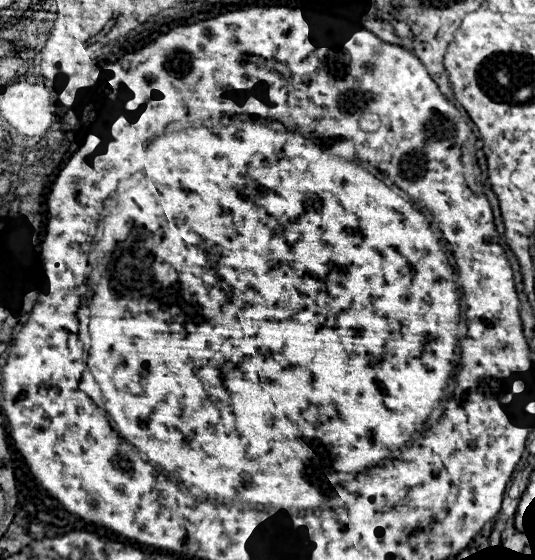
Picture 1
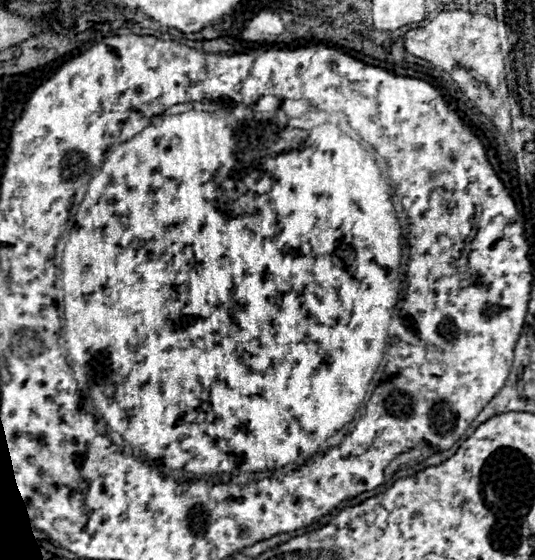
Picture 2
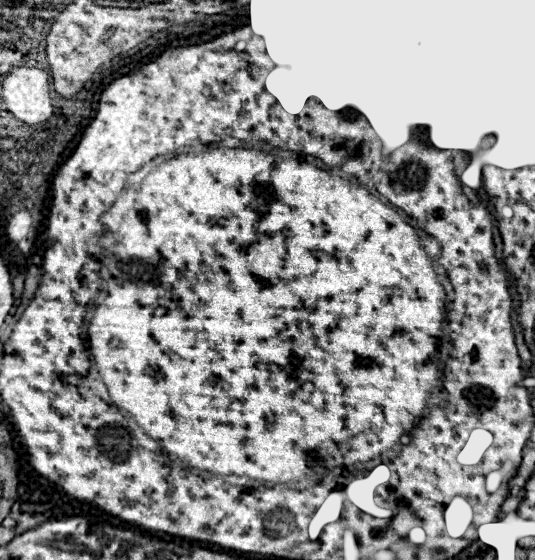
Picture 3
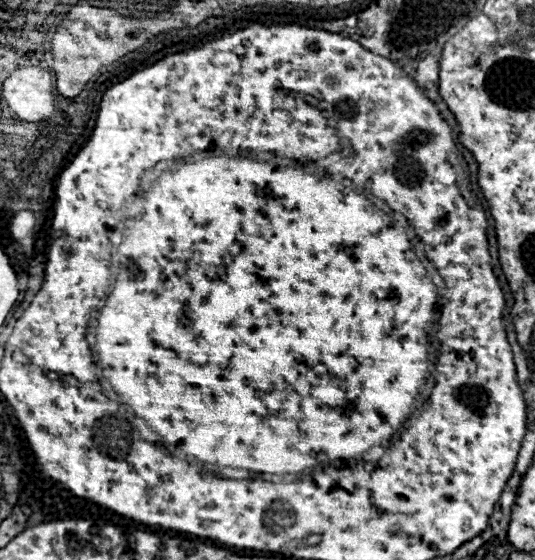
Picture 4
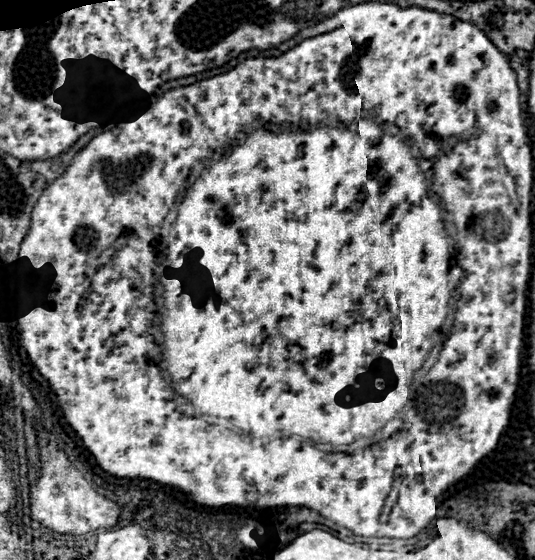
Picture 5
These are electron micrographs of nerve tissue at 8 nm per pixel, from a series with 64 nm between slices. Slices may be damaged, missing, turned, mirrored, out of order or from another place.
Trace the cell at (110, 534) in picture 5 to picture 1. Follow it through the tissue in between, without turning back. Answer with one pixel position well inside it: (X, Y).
(27, 107)

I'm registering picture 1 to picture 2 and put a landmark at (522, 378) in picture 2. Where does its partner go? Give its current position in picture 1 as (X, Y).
(411, 40)

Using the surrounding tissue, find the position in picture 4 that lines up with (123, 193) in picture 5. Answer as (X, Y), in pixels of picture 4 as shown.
(384, 151)

